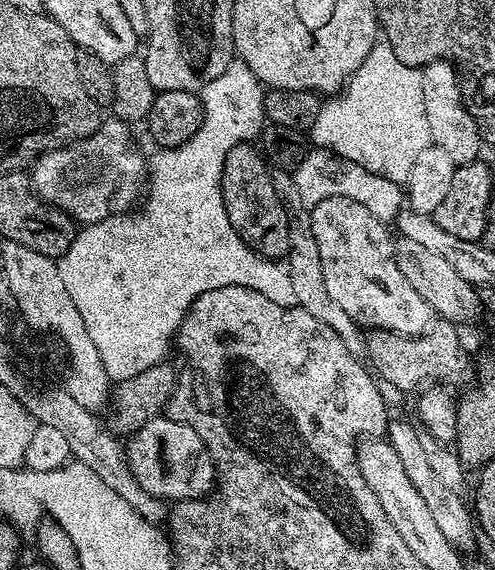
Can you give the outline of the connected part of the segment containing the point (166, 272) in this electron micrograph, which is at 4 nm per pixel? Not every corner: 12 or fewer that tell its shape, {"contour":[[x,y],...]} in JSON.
{"contour":[[234,61],[148,164],[141,211],[56,260],[110,380],[168,356],[207,289],[297,302],[241,240],[225,155],[265,91]]}

